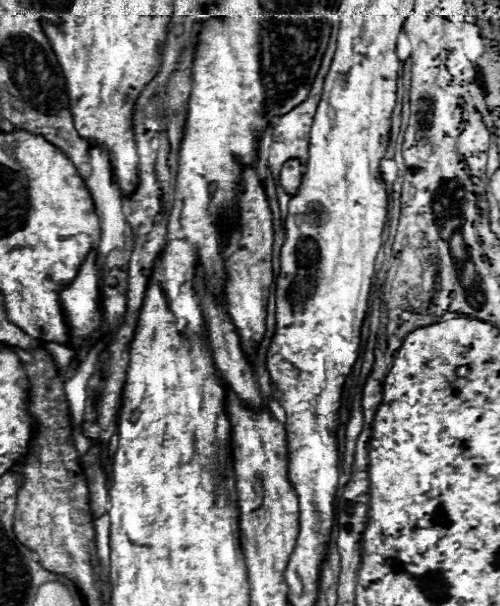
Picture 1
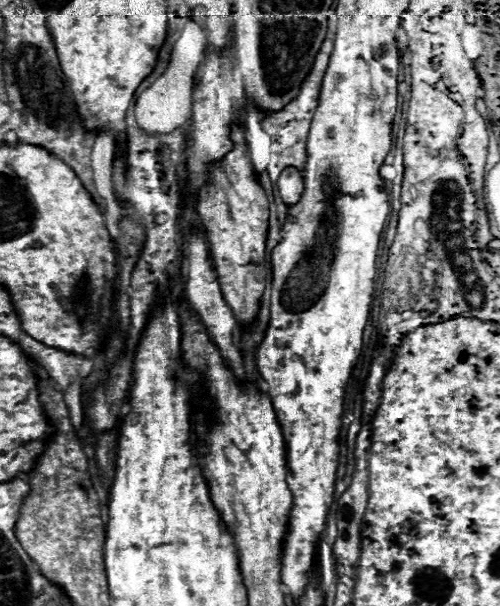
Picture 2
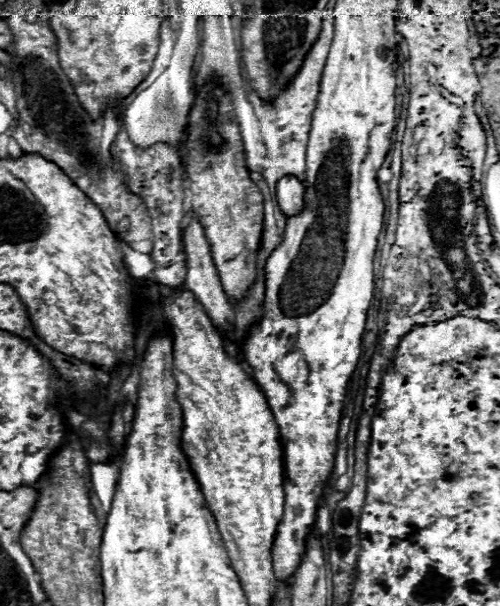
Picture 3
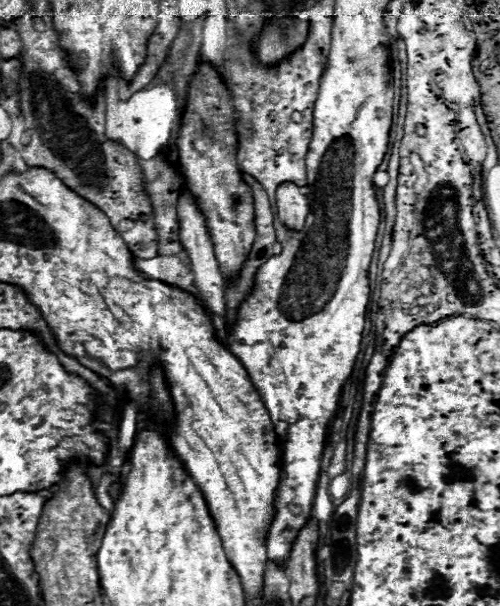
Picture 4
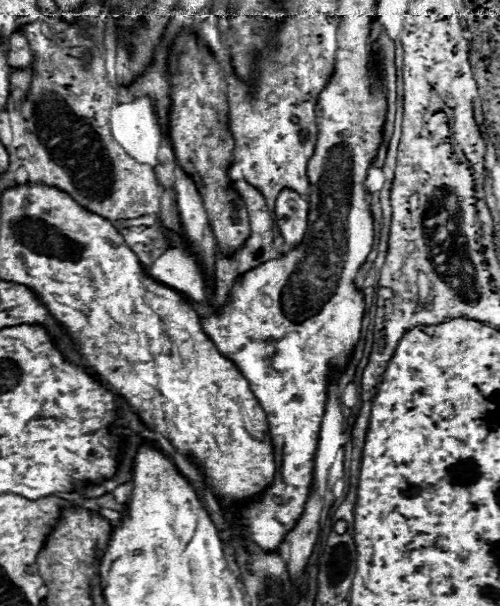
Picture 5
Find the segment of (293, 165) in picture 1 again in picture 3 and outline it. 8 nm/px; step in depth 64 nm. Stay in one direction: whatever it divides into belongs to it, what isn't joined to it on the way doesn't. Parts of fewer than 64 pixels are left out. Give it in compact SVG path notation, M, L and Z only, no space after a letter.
M286 176L278 180L276 196L278 196L280 210L286 216L298 214L304 208L304 184L294 176Z

